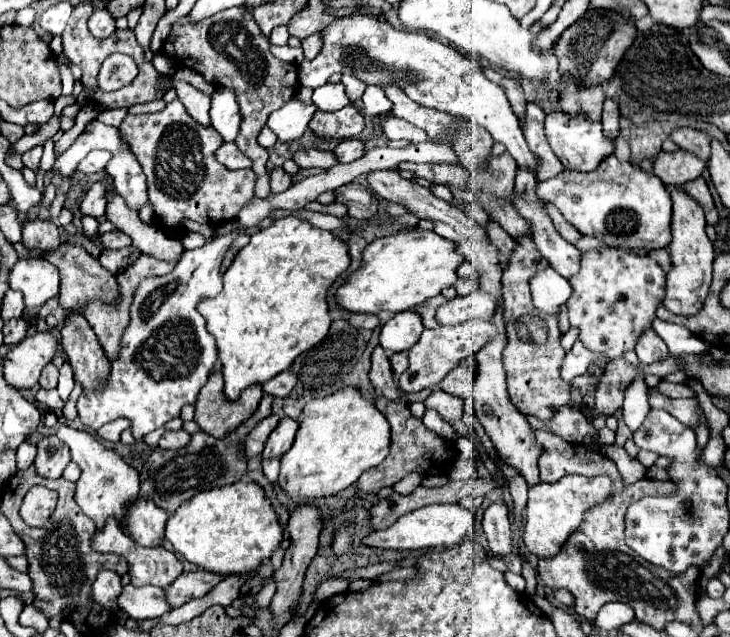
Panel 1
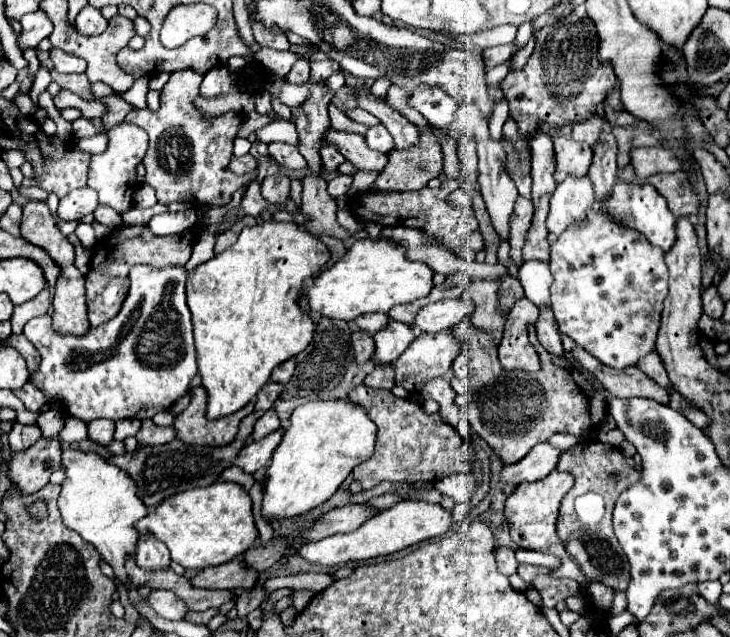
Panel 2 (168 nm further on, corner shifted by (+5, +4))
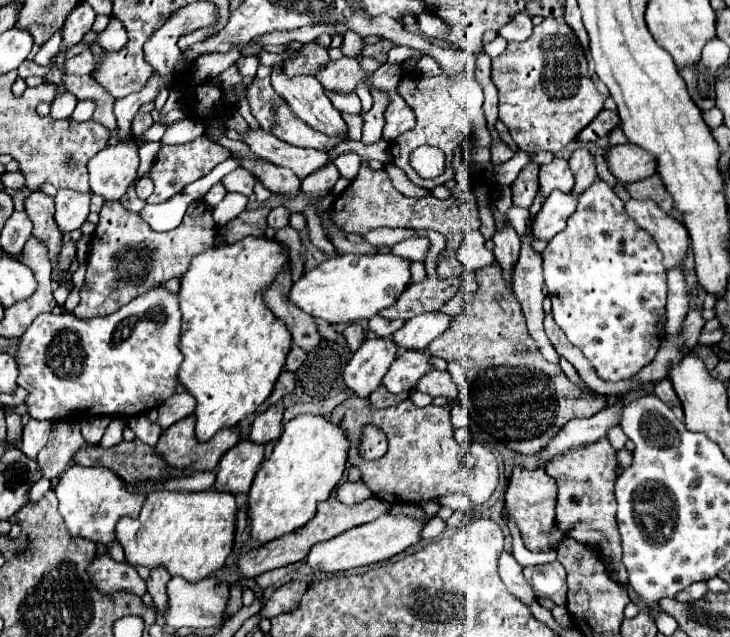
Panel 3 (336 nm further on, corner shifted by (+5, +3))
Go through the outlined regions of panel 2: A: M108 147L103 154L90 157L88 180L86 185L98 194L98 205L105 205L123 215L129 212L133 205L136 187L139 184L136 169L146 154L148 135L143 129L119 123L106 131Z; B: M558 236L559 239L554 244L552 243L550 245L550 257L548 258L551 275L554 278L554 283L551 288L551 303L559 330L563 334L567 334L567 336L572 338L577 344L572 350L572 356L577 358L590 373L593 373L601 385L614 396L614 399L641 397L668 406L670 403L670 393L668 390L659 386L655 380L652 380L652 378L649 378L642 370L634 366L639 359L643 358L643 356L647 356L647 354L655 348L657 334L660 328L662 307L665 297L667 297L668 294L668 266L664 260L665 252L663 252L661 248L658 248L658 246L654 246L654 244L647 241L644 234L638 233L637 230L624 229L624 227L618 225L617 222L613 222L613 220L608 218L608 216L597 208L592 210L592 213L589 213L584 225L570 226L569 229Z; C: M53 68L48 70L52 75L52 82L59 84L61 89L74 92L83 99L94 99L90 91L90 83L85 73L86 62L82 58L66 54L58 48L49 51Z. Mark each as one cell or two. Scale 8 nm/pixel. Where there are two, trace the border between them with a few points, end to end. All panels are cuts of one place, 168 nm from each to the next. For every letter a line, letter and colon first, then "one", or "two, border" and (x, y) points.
A: one
B: two, border (577, 345), (607, 365), (615, 367), (633, 366)
C: two, border (53, 67), (60, 72), (83, 73)

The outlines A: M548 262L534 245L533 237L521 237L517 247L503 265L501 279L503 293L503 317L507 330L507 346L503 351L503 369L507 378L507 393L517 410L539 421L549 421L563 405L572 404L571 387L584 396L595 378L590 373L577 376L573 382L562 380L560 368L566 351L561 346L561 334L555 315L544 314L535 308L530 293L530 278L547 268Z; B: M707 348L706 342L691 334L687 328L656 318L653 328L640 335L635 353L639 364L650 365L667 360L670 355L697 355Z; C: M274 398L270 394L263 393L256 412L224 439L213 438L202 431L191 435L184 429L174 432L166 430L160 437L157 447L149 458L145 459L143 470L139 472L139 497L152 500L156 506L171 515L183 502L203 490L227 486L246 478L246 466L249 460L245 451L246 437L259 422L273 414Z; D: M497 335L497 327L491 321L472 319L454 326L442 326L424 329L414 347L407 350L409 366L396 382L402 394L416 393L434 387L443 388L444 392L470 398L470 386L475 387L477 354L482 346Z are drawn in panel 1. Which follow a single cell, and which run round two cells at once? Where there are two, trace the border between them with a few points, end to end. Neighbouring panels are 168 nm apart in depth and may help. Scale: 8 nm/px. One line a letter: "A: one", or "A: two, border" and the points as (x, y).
A: one
B: two, border (653, 328), (653, 331), (663, 341), (671, 354)
C: two, border (191, 435), (190, 439), (177, 449), (161, 449), (157, 447)
D: two, border (474, 355), (471, 354), (463, 359), (437, 386)

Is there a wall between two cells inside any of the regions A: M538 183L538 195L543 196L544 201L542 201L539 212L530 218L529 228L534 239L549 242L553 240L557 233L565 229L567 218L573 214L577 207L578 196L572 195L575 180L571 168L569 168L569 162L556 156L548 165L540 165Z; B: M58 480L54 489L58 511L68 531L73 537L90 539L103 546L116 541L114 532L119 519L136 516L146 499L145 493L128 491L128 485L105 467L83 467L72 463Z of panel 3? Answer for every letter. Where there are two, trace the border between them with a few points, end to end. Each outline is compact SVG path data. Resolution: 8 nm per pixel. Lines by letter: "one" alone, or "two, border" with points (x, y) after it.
A: two, border (571, 192), (554, 189), (544, 198)
B: one

